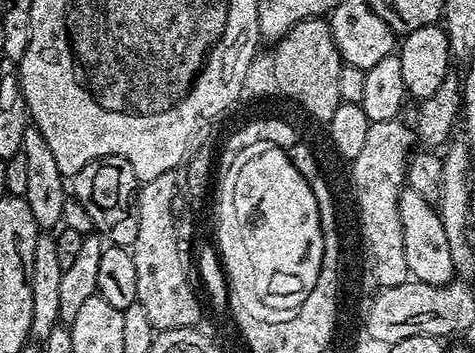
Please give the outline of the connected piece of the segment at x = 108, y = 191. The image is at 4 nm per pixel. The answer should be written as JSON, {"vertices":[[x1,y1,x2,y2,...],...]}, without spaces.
{"vertices":[[100,157,87,167,73,174,71,178,71,193,76,201,83,203,83,207,91,214,91,223,94,230,102,238,108,239,112,244,132,247,135,235,139,235,139,207,137,206,137,191,139,182,131,163,122,157]]}

